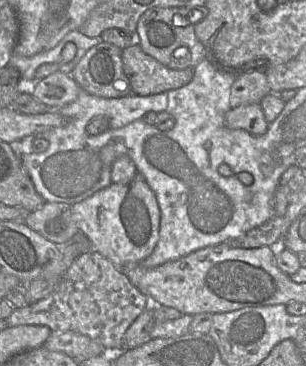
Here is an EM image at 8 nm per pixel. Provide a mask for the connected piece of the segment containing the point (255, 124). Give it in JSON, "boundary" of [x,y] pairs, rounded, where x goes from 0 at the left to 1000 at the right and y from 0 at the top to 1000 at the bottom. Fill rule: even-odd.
{"boundary":[[[846,281],[755,295],[735,311],[742,350],[791,352],[833,372],[869,363],[876,339]]]}

